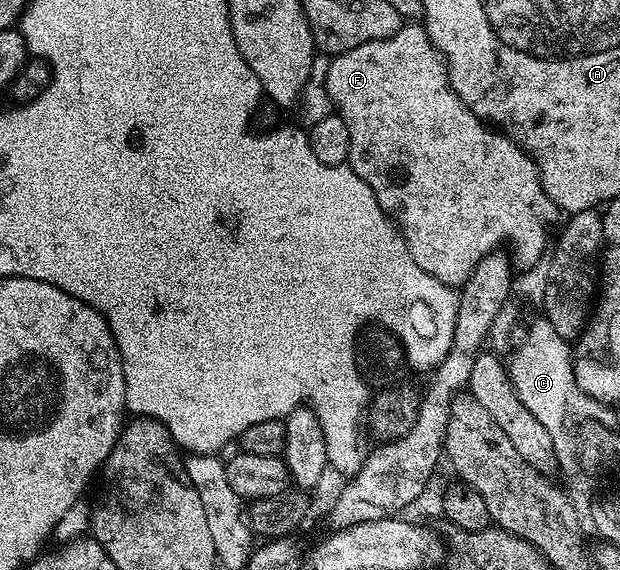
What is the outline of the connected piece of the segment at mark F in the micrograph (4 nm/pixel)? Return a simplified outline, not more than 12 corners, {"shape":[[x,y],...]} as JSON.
{"shape":[[423,26],[335,56],[347,166],[456,289],[558,208]]}

